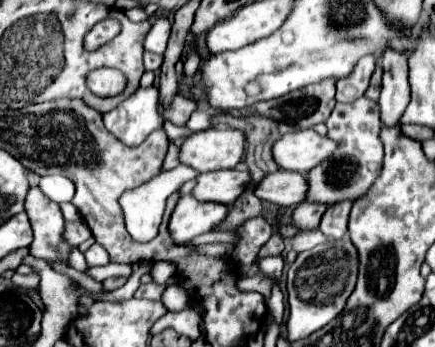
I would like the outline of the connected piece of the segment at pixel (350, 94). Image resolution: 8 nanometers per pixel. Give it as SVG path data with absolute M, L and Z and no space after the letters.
M375 55L361 57L357 61L355 69L351 71L351 75L337 81L337 101L339 103L351 103L351 101L363 97L363 93L369 87L369 79L373 75L375 65L377 65Z

